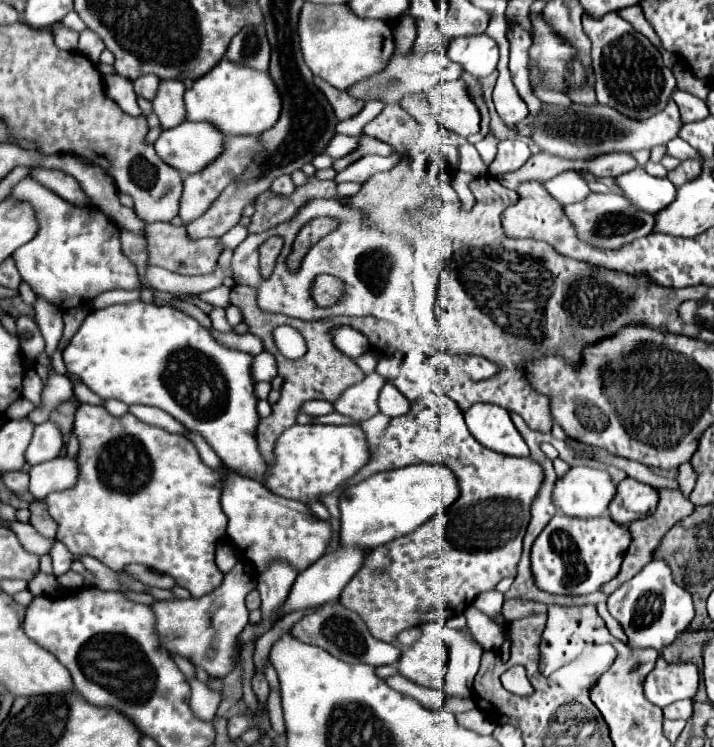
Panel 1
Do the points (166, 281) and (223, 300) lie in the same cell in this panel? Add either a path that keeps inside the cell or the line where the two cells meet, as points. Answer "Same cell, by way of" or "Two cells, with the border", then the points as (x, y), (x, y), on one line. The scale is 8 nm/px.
Two cells, with the border (198, 296), (201, 293), (204, 293), (205, 291), (210, 291), (211, 289), (220, 287), (222, 284)

